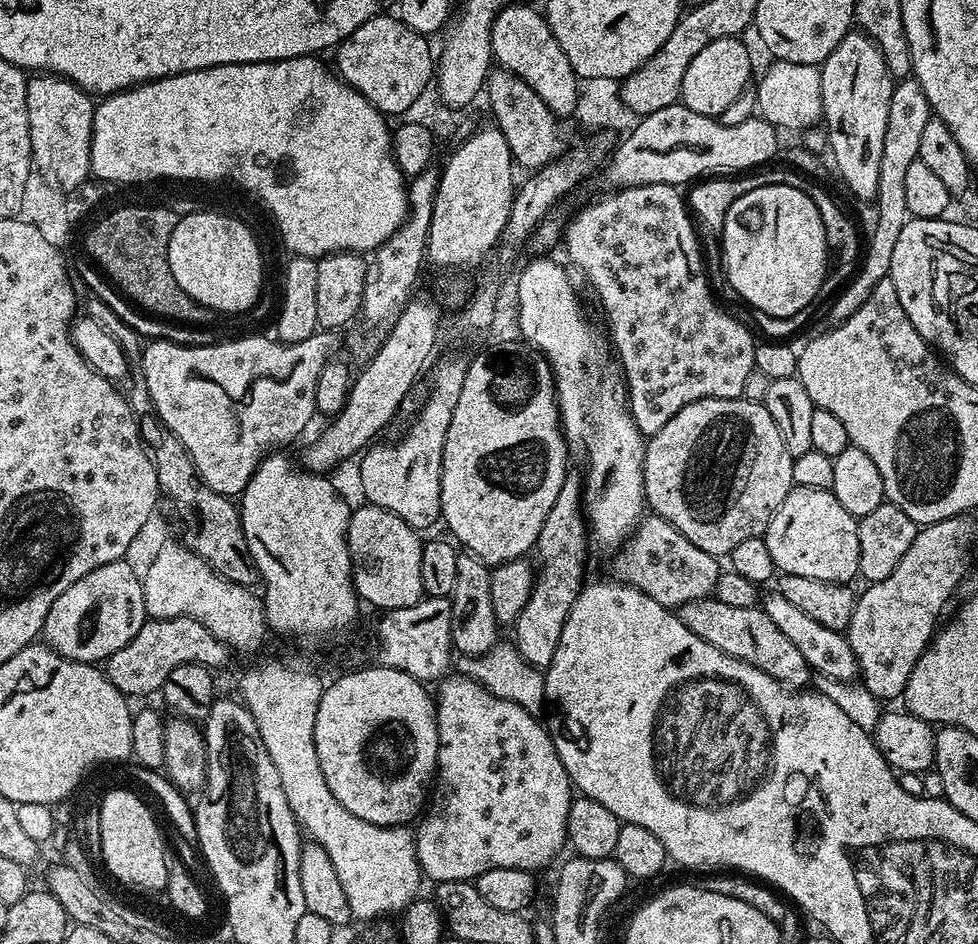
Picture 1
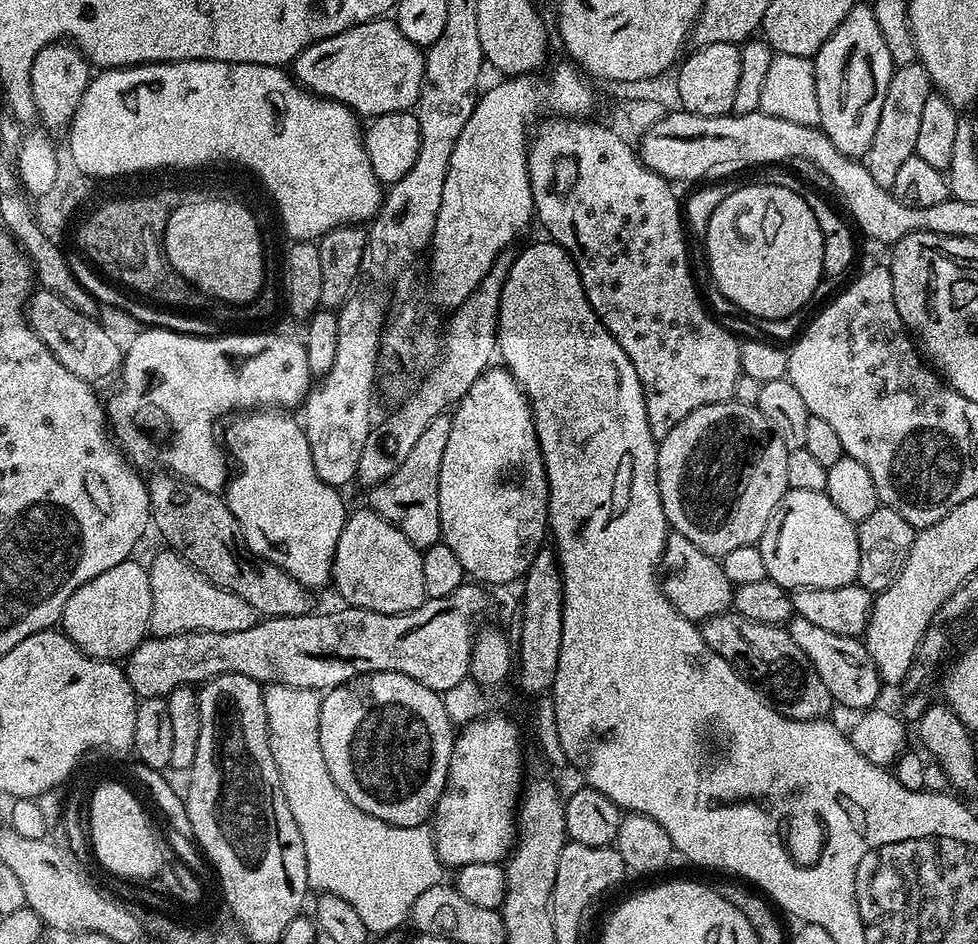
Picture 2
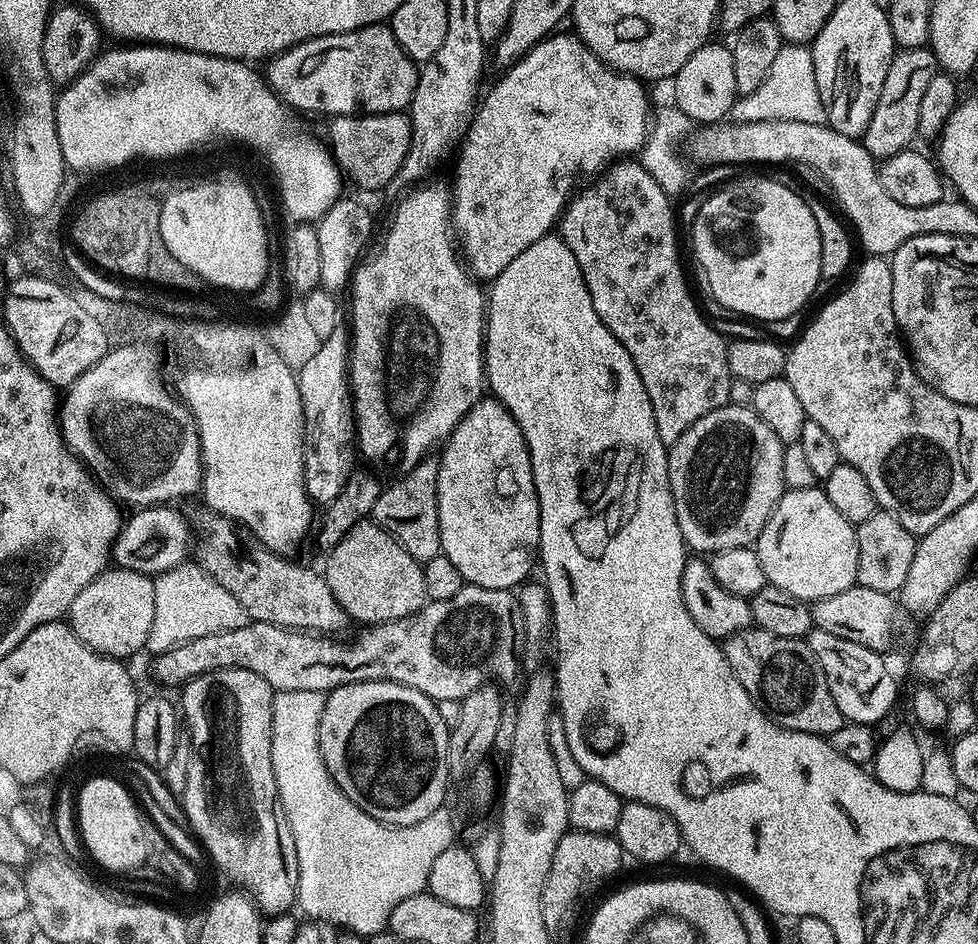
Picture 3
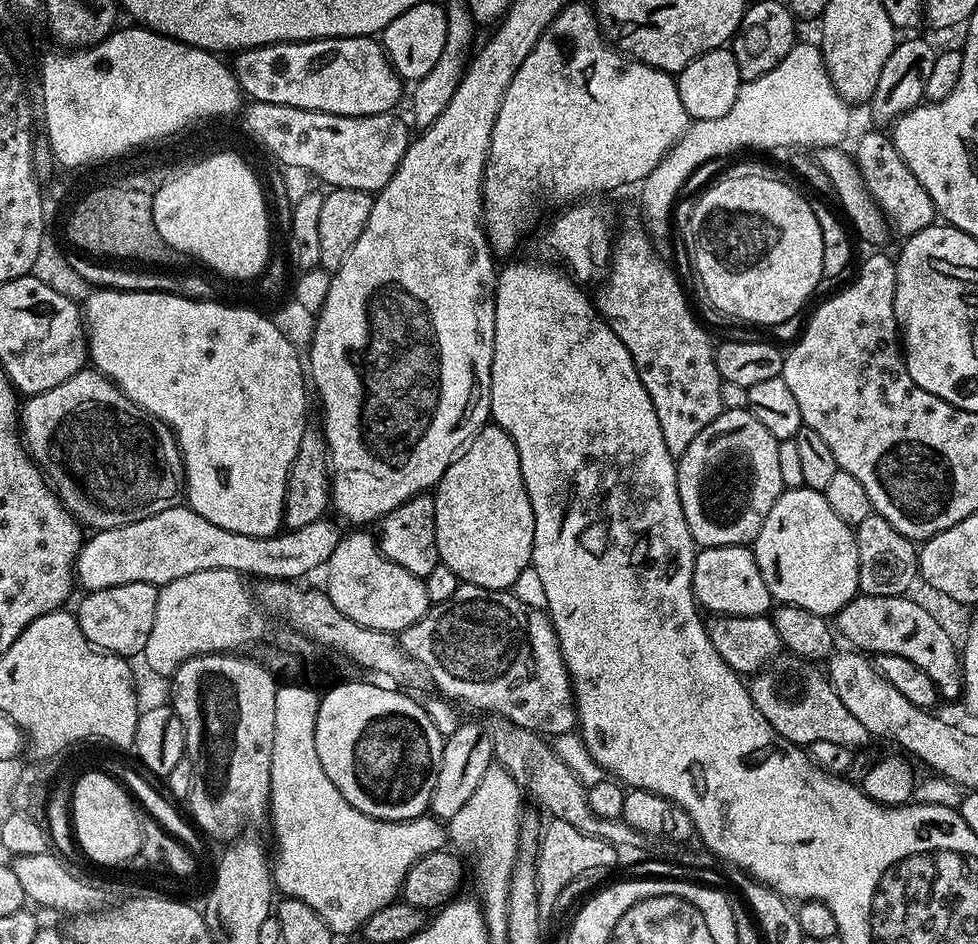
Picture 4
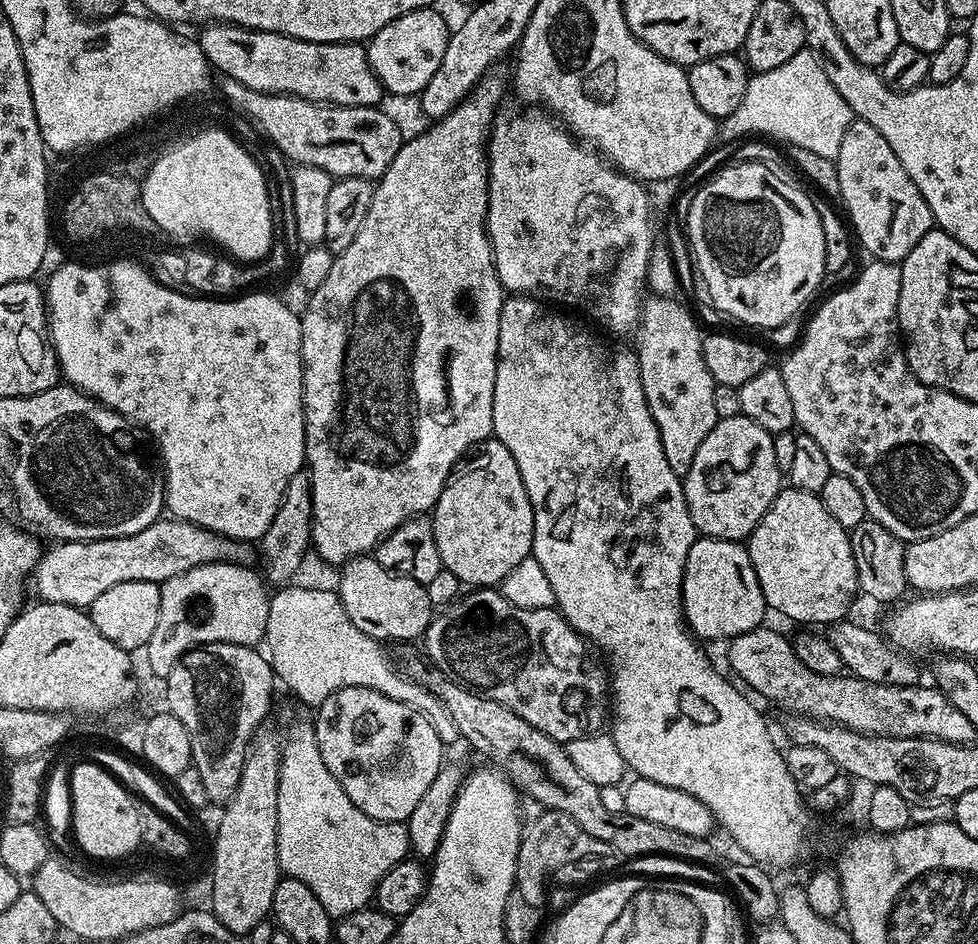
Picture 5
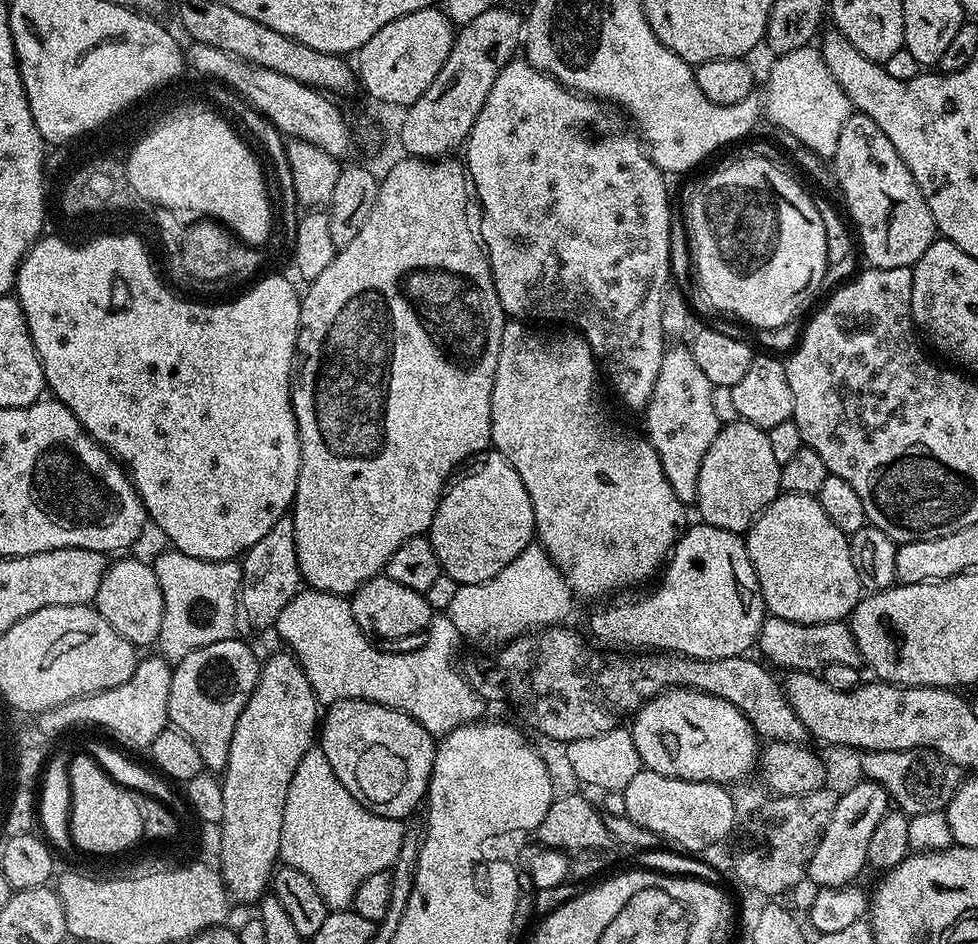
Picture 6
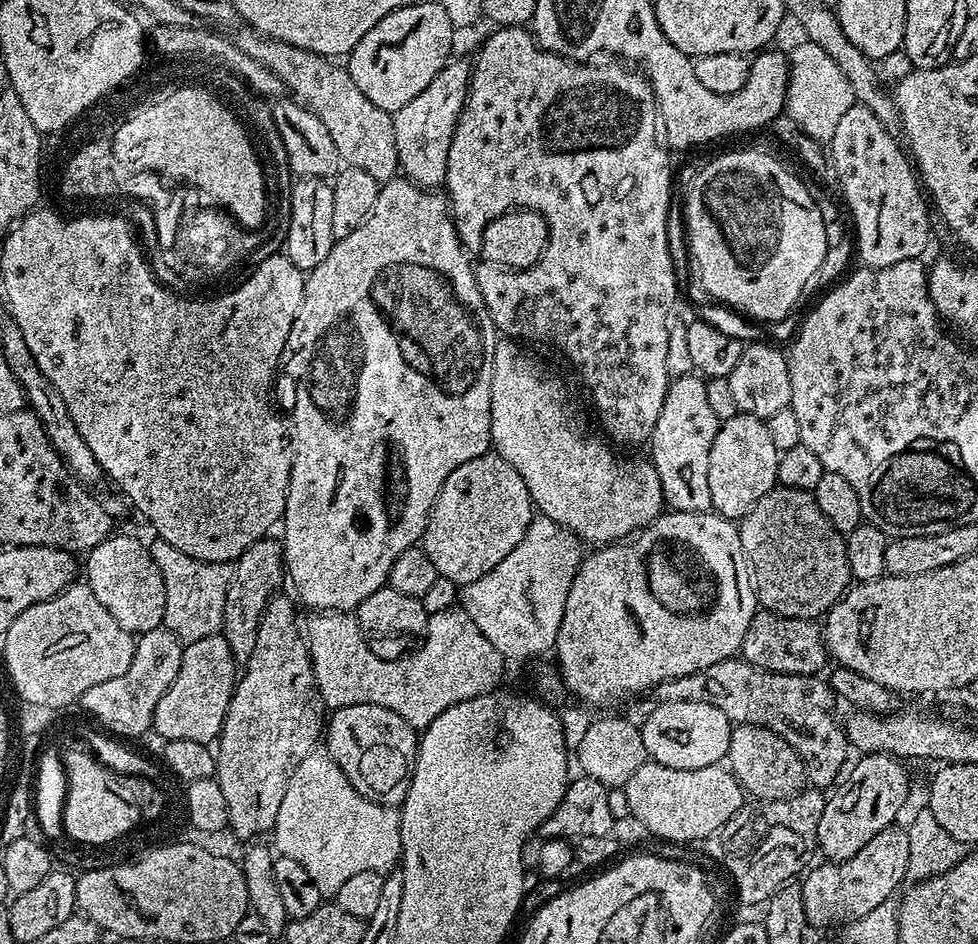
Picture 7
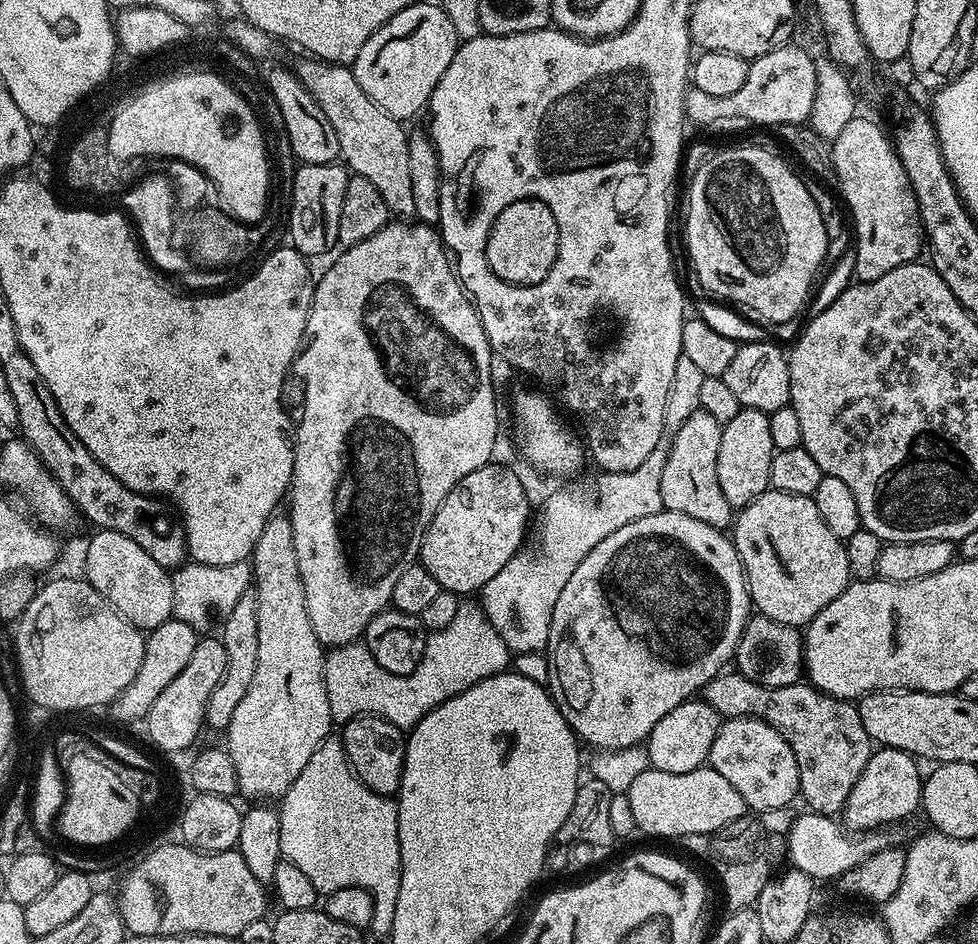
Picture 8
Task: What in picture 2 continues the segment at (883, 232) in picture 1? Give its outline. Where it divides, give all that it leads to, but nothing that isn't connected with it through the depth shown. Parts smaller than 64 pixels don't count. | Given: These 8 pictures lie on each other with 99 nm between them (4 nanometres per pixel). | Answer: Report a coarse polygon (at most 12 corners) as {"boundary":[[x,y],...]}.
{"boundary":[[901,64],[886,86],[862,162],[891,189],[916,155],[922,106],[933,92],[923,64]]}

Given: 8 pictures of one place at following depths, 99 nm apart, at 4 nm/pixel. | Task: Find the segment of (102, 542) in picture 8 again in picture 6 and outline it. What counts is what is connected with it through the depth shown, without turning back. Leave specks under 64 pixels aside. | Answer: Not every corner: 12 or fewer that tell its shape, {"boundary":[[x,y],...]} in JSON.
{"boundary":[[113,559],[94,607],[126,642],[160,638],[155,567]]}

